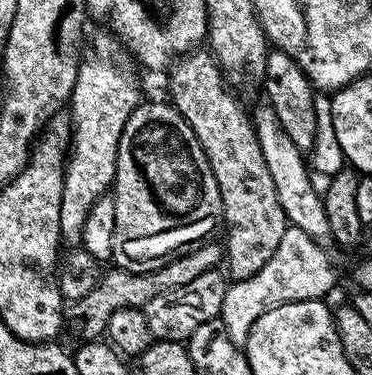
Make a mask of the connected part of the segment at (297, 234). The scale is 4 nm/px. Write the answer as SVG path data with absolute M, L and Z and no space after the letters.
M287 225L284 240L280 240L280 248L276 248L276 252L272 252L272 260L268 260L268 264L264 264L264 268L260 268L260 272L256 272L256 276L240 278L227 285L220 320L226 325L230 339L239 344L245 343L252 324L256 324L256 320L260 320L260 316L264 316L264 312L268 312L280 304L325 299L327 297L325 294L334 286L334 266L330 263L326 251L328 251L327 247L318 243L312 236L308 236L308 233L294 225Z

